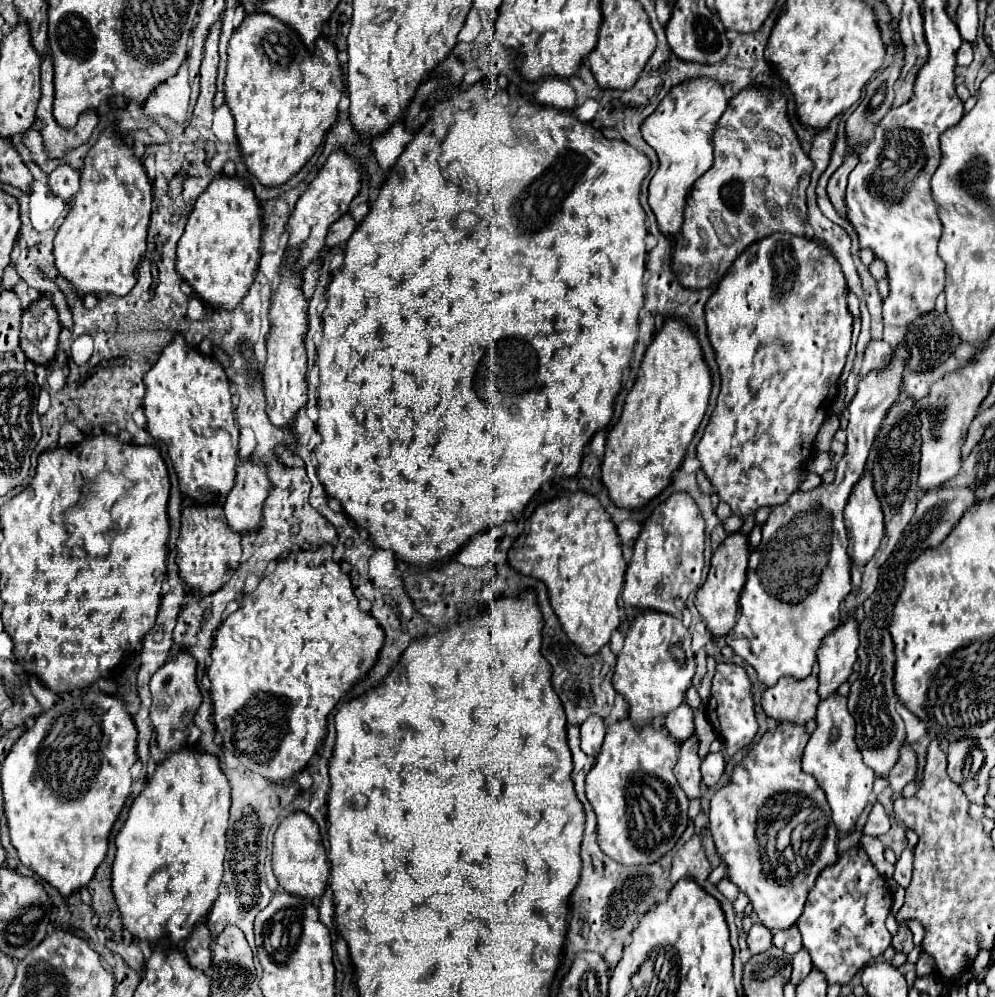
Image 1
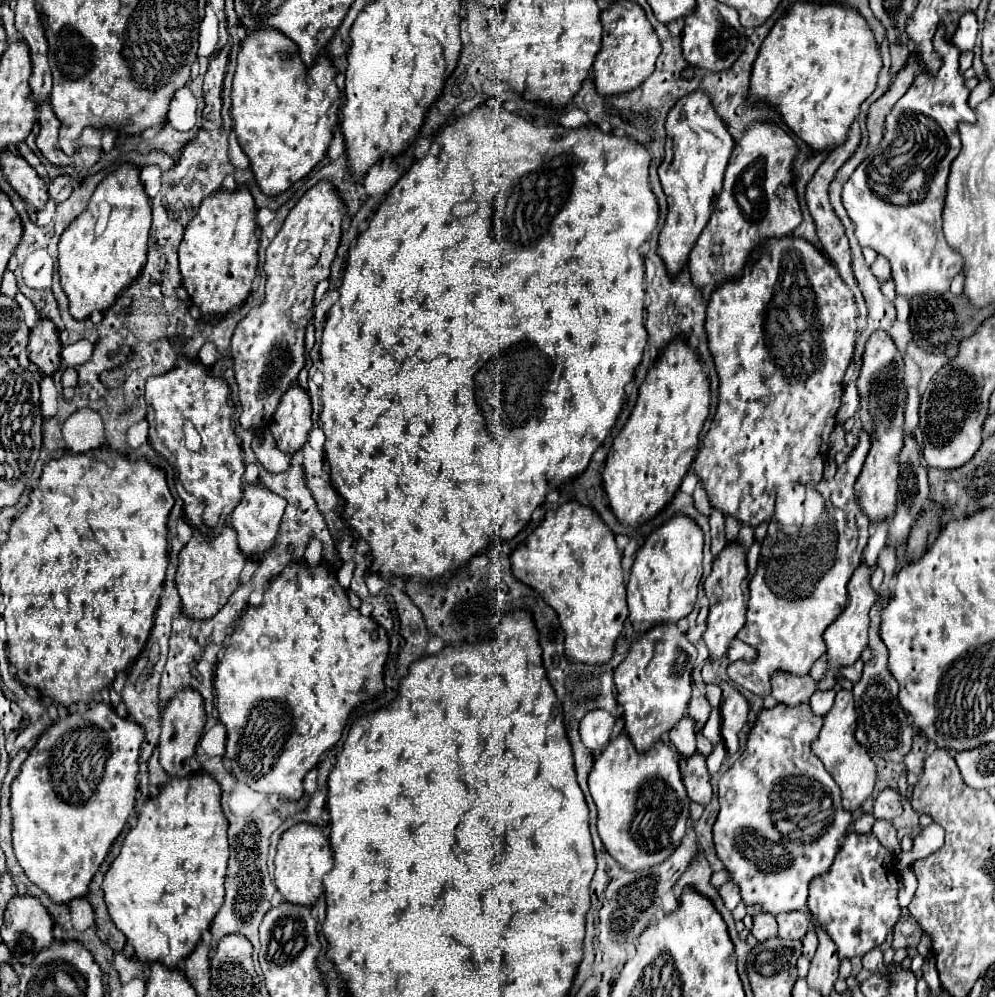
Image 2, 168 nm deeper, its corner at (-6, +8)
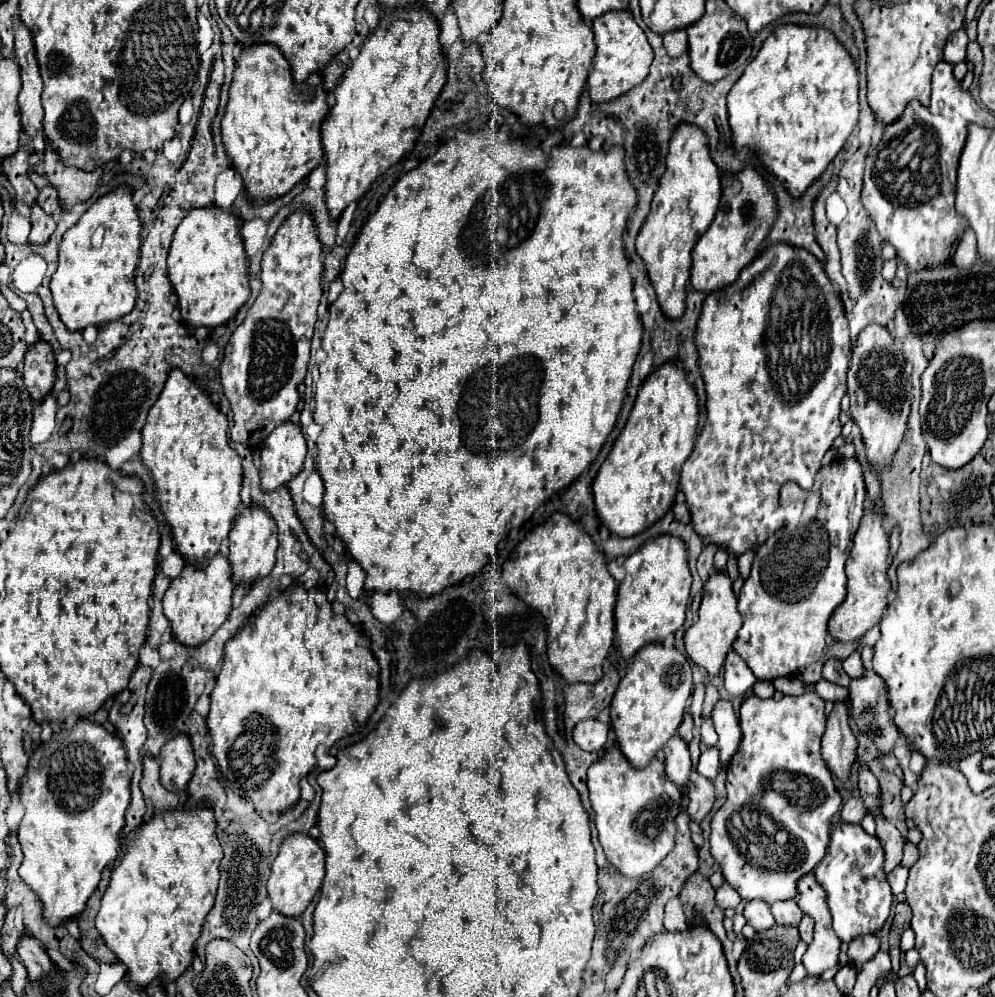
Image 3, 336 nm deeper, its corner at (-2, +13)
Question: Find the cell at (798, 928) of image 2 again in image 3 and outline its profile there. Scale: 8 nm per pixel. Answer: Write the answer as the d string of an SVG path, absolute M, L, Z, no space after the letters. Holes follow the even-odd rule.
M795 900L775 902L775 904L771 904L771 912L773 912L777 924L783 924L783 926L787 926L787 924L797 926L799 920L801 920L801 916L803 916L803 912L799 910L799 906L797 906Z

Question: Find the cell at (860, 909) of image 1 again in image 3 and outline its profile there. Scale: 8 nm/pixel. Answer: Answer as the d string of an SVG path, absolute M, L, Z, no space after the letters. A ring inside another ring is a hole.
M839 822L831 830L831 844L823 862L815 868L817 882L827 890L827 904L833 914L833 930L843 942L851 942L861 934L881 930L891 914L891 886L883 872L885 852L877 836L867 834L859 824Z

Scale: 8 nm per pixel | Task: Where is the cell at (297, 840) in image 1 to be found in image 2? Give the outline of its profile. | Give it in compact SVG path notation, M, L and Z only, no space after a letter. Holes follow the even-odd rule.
M297 823L289 827L279 843L275 857L275 887L281 891L283 899L299 905L313 905L323 893L323 877L333 867L333 851L325 833L313 823Z

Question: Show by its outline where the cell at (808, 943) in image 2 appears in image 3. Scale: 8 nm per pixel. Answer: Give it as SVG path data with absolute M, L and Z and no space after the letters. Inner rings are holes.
M805 914L805 916L801 918L799 926L797 926L797 928L799 928L799 936L801 936L801 940L807 942L807 944L811 944L811 940L813 940L813 924L815 924L813 918Z

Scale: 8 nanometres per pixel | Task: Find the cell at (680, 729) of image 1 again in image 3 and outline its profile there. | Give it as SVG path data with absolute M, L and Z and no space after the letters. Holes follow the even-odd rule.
M675 734L663 748L665 752L665 772L671 782L675 782L681 790L687 788L689 784L689 774L691 774L691 760L689 760L689 750L687 744Z

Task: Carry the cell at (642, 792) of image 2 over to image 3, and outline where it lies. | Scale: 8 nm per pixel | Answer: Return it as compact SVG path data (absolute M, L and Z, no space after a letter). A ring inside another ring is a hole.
M617 746L607 750L587 772L595 826L607 860L619 874L637 878L651 872L673 848L675 816L681 810L681 790L669 782L665 766L653 758L647 768L633 768Z

